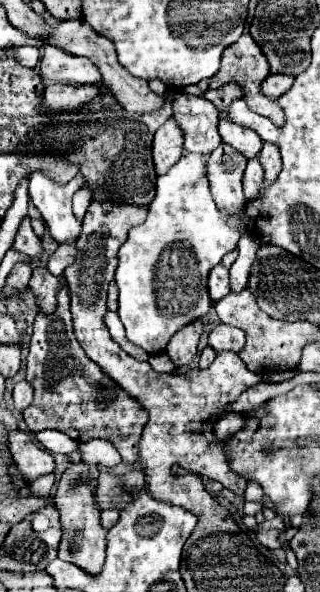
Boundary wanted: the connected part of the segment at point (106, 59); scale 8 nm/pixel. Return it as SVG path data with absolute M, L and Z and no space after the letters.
M65 20L65 22L59 22L57 28L55 28L55 34L49 38L49 42L53 46L59 46L59 48L67 50L73 56L85 56L85 58L89 58L99 68L99 72L103 76L105 88L121 102L121 106L127 112L155 112L155 110L163 108L165 96L159 96L159 94L151 92L149 86L147 86L147 80L141 80L141 78L131 76L119 64L117 54L115 54L115 48L113 48L113 42L107 40L105 36L99 36L85 20Z

